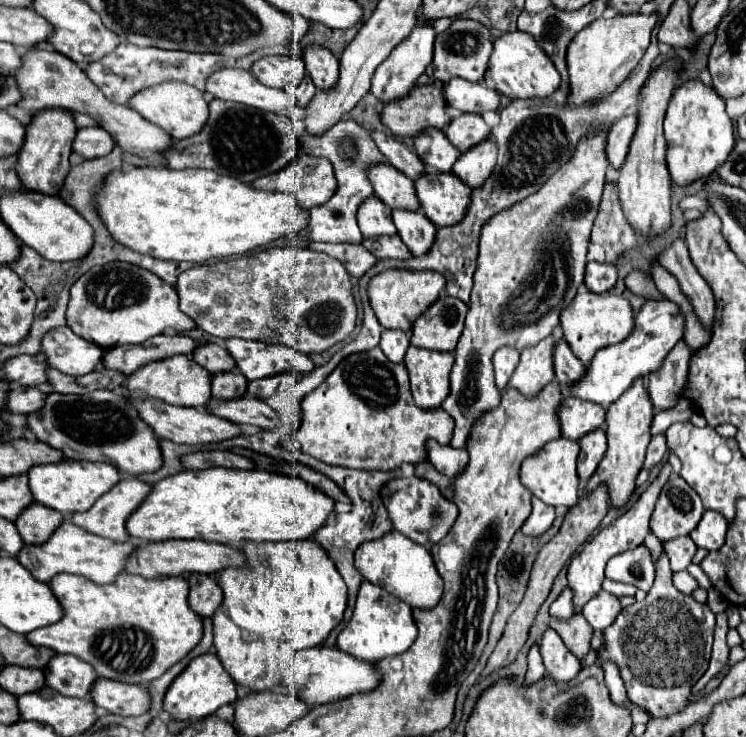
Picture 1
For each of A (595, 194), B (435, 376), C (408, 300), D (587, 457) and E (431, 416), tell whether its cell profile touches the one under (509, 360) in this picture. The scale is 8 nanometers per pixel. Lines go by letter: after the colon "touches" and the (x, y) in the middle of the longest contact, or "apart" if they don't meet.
A: touches (492, 363)
B: apart
C: apart
D: apart
E: apart

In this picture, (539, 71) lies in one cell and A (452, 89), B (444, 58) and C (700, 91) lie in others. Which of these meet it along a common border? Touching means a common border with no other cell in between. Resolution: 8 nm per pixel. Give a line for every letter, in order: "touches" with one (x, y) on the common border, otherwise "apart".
A: touches (494, 88)
B: touches (489, 58)
C: apart

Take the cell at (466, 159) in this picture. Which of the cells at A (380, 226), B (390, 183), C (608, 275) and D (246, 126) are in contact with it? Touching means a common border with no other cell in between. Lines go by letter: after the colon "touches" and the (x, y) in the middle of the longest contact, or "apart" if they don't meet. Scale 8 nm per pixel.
A: apart
B: apart
C: apart
D: apart

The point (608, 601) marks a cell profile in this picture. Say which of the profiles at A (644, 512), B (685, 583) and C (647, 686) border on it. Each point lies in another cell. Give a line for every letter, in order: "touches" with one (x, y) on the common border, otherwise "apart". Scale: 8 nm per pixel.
A: touches (588, 599)
B: apart
C: touches (613, 620)

